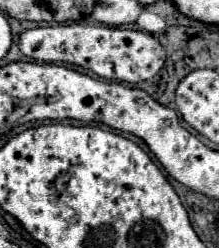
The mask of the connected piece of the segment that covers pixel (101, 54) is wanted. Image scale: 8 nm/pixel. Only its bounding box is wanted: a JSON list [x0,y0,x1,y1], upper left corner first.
[17,25,165,83]

